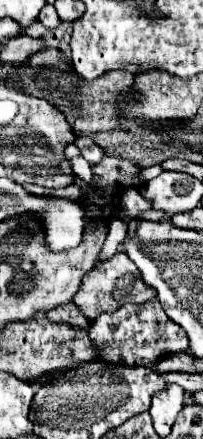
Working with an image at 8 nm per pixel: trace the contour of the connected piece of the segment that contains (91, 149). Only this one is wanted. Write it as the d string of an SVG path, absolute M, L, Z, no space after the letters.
M78 139L78 141L76 141L76 147L80 149L80 153L82 153L90 163L94 163L94 161L98 163L98 161L102 159L102 155L104 155L104 153L102 153L102 149L100 149L96 143L86 145L82 139Z

